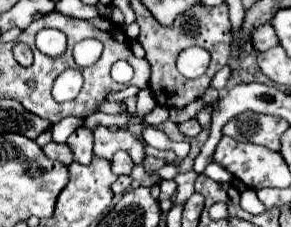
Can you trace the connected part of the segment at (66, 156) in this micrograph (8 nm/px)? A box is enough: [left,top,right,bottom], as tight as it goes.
[42,141,74,165]

